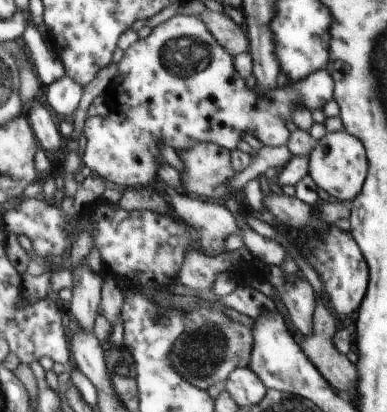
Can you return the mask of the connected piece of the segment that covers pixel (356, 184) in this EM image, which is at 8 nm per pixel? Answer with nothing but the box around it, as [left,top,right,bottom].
[308,131,368,203]

